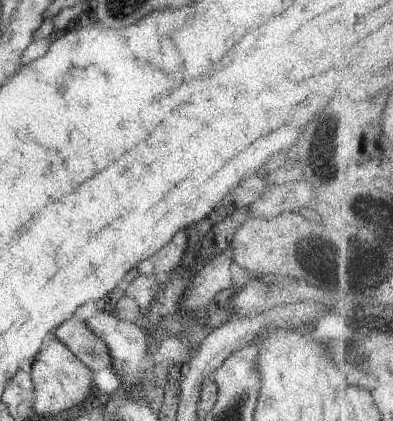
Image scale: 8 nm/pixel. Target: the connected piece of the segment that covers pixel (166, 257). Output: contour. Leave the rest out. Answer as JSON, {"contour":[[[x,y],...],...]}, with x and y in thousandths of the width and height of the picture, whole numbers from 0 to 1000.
{"contour":[[[455,546],[430,580],[420,580],[399,603],[379,608],[374,618],[349,627],[354,651],[372,651],[397,658],[420,658],[450,639],[461,610],[476,584],[476,561],[466,546]]]}

